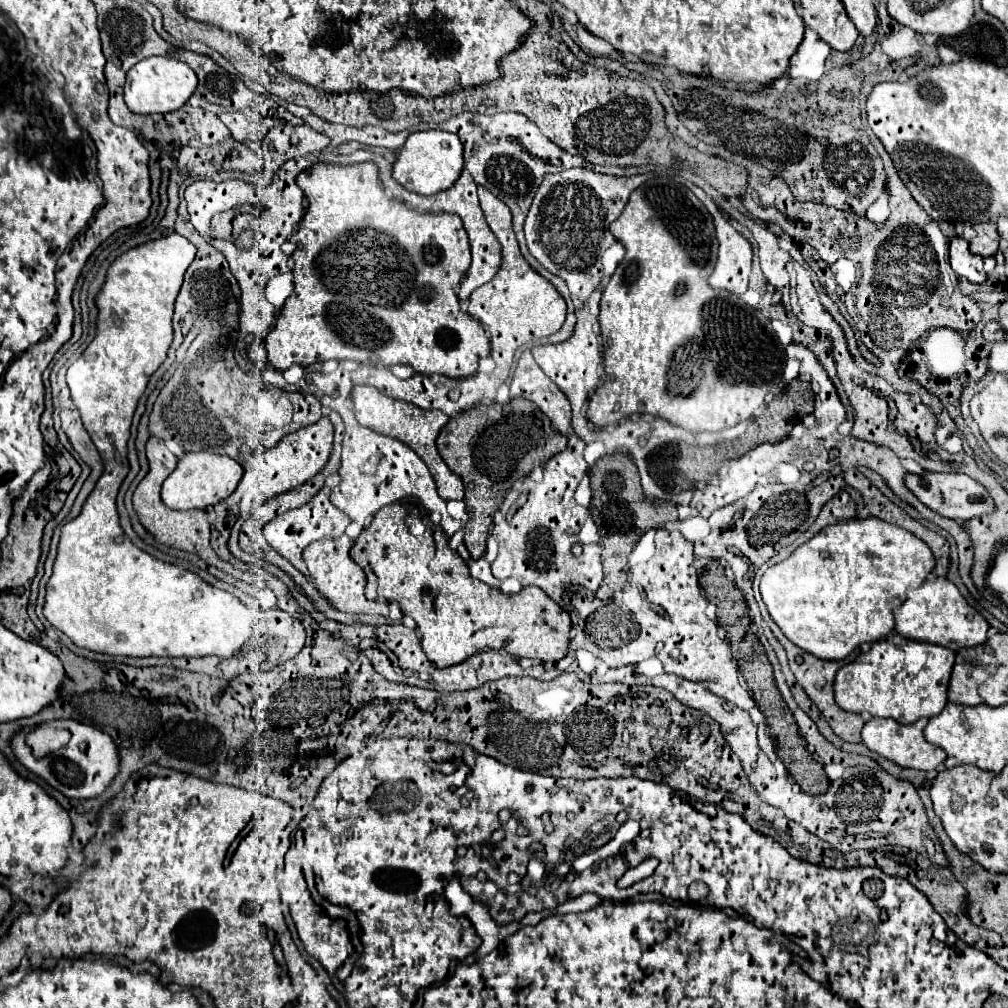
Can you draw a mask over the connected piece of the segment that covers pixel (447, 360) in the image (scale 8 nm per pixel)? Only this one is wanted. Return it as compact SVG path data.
M373 162L363 164L351 164L351 166L339 166L339 164L315 164L311 170L305 170L297 176L297 186L305 192L305 198L309 202L307 212L303 220L299 222L299 230L291 236L291 242L295 244L295 252L291 254L295 266L293 266L293 284L295 290L287 298L285 308L281 308L277 316L277 324L271 328L271 332L265 336L263 344L267 348L267 362L283 372L293 364L309 366L313 362L325 362L325 360L357 360L361 364L407 364L419 374L441 374L447 378L465 378L477 372L479 360L489 356L489 338L485 336L485 330L479 322L475 322L467 312L459 308L459 298L455 294L455 288L459 286L461 278L465 276L471 254L469 254L469 238L461 224L461 218L455 214L421 214L417 210L405 208L403 202L397 202L389 196L385 196L383 186L379 182L379 172Z

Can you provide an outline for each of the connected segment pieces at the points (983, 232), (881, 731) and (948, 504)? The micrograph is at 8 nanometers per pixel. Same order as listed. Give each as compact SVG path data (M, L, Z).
M985 222L985 224L979 224L977 226L977 234L975 238L971 238L969 242L969 250L973 254L979 254L983 258L987 256L993 256L997 250L999 250L999 234L997 234L997 228L995 224L991 222Z
M871 718L865 726L863 726L863 732L861 732L861 738L863 738L863 744L877 752L879 756L895 762L897 766L903 766L903 768L915 768L915 770L935 770L939 764L943 764L945 760L945 752L937 746L931 746L925 736L923 736L923 728L929 720L923 718L923 720L917 720L915 724L899 724L891 718Z
M923 472L923 474L905 474L905 486L919 496L919 500L931 508L933 512L957 520L957 522L965 522L969 518L981 516L991 512L993 506L993 498L987 494L987 490L975 482L973 478L965 476L965 474L947 474L947 472Z

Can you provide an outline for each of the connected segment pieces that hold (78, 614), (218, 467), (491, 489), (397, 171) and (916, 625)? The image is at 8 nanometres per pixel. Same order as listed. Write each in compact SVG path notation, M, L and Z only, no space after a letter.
M169 234L159 240L145 242L135 246L121 256L117 256L105 276L101 290L95 296L97 304L97 326L95 338L85 348L79 360L75 360L67 370L67 384L75 406L81 412L83 426L89 432L95 448L103 458L103 476L99 478L95 490L85 500L81 514L75 520L69 520L61 528L61 540L57 558L53 564L53 574L47 582L45 594L45 618L61 630L71 642L79 648L87 648L111 656L219 656L231 658L249 638L253 616L245 604L239 602L233 594L219 590L203 582L197 574L173 566L139 550L121 530L119 514L115 508L115 496L121 482L129 472L127 462L127 440L129 426L137 406L139 396L143 394L149 376L165 360L169 344L173 340L173 302L183 282L183 274L195 258L195 246L179 236Z
M193 452L193 454L185 454L179 460L175 472L163 482L161 498L173 510L207 508L233 494L241 478L243 478L243 468L233 458L211 452Z
M513 398L509 404L477 404L473 410L451 418L437 438L437 450L445 464L461 476L465 484L465 504L469 522L465 524L465 546L473 560L485 554L487 532L497 512L497 500L511 484L527 476L535 466L565 450L565 436L551 428L551 422L527 398Z
M425 130L413 132L405 140L403 148L397 152L397 160L393 164L393 178L407 190L417 194L435 194L443 188L451 188L451 184L459 178L463 170L463 146L455 134Z
M945 578L925 580L919 588L913 588L907 594L907 600L893 610L893 616L895 616L895 632L911 640L939 644L951 650L977 646L987 640L989 624L985 622L985 618L977 610L973 610L959 594L957 586Z

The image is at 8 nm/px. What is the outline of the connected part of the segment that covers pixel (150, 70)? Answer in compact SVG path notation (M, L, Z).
M151 56L137 62L127 72L125 104L135 114L165 114L179 110L191 98L195 88L197 88L197 76L187 64L165 56Z

